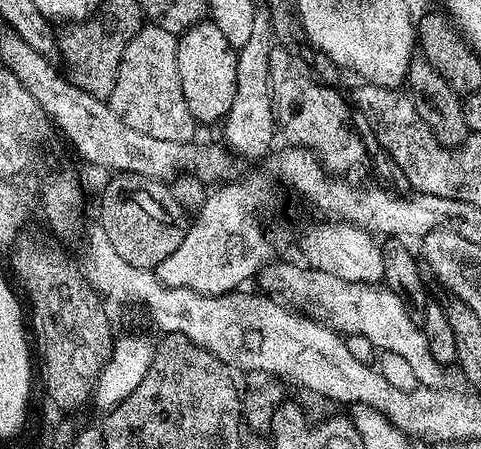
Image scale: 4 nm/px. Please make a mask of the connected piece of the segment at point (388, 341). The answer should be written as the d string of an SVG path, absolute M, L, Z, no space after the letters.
M271 263L265 269L264 276L270 279L277 295L287 305L301 310L305 315L329 325L335 332L347 337L363 336L379 353L391 352L400 354L412 365L419 385L428 388L440 388L447 383L447 369L436 358L432 358L432 350L428 348L428 338L419 324L412 322L408 310L404 310L404 302L396 298L388 288L377 284L361 284L360 282L344 282L344 278L336 278L327 272L317 272L314 268L294 264Z

